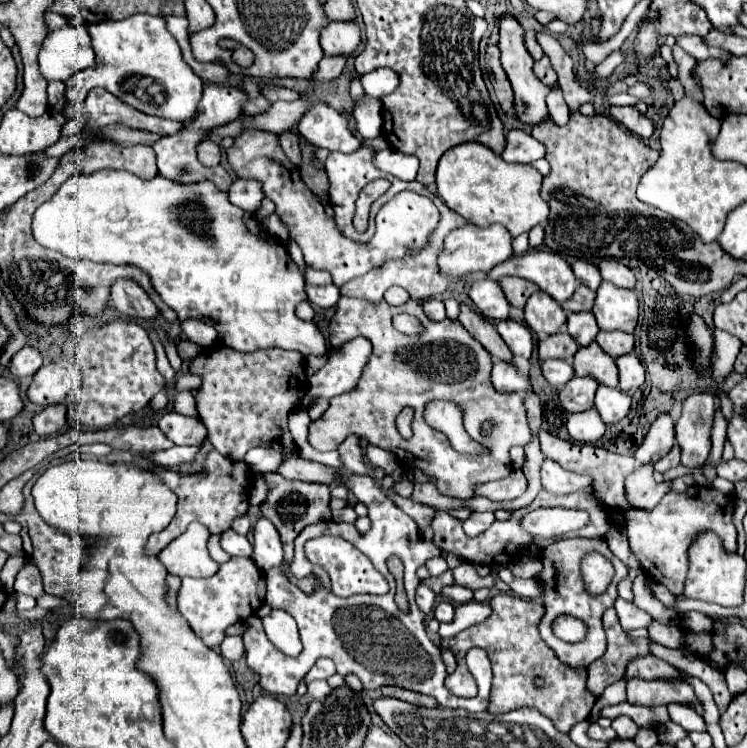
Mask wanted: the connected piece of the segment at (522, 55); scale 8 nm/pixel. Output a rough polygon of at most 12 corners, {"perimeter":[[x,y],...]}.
{"perimeter":[[500,21],[502,67],[514,115],[526,125],[550,119],[548,87],[532,73],[524,31]]}

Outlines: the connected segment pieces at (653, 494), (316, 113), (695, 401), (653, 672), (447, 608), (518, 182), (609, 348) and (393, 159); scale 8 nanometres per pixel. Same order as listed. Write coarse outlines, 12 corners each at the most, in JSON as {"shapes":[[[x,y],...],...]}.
{"shapes":[[[652,463],[626,479],[626,497],[638,509],[652,509],[670,484],[652,477]],[[314,91],[300,97],[316,101],[298,125],[312,145],[352,153],[362,141],[348,119],[318,101]],[[696,393],[676,423],[682,465],[710,453],[714,395]],[[654,655],[634,657],[624,679],[678,679],[680,673]],[[440,601],[434,609],[438,621],[452,621],[454,605],[450,601]],[[476,141],[442,155],[442,201],[512,237],[544,223],[542,175]],[[600,331],[596,343],[614,359],[634,351],[634,335]],[[392,148],[375,151],[373,163],[405,182],[414,181],[418,159]]]}

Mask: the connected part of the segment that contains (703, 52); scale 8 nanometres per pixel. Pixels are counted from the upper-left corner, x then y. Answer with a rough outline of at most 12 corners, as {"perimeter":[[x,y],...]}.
{"perimeter":[[694,35],[676,37],[680,45],[694,59],[708,57],[726,59],[728,51],[706,47],[702,37]]}

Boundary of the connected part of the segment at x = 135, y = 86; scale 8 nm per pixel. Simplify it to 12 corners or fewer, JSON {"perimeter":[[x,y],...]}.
{"perimeter":[[162,17],[88,27],[96,63],[66,81],[70,103],[102,87],[190,123],[202,79]]}

